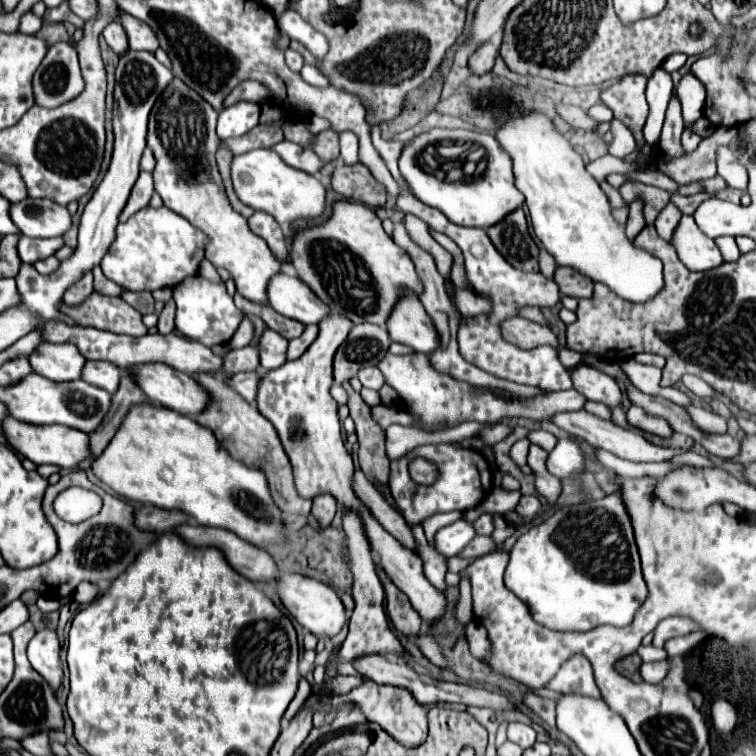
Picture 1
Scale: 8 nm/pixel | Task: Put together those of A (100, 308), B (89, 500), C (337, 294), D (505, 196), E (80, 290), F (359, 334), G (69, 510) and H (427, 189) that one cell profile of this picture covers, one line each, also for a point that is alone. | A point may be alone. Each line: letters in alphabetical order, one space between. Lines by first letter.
A
B G
C
D H
E
F

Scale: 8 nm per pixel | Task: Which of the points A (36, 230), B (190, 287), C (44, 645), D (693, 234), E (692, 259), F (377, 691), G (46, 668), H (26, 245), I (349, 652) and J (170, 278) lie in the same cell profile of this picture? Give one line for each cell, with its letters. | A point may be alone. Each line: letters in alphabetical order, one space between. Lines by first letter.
A
B
C G
D E
F
H
I
J

